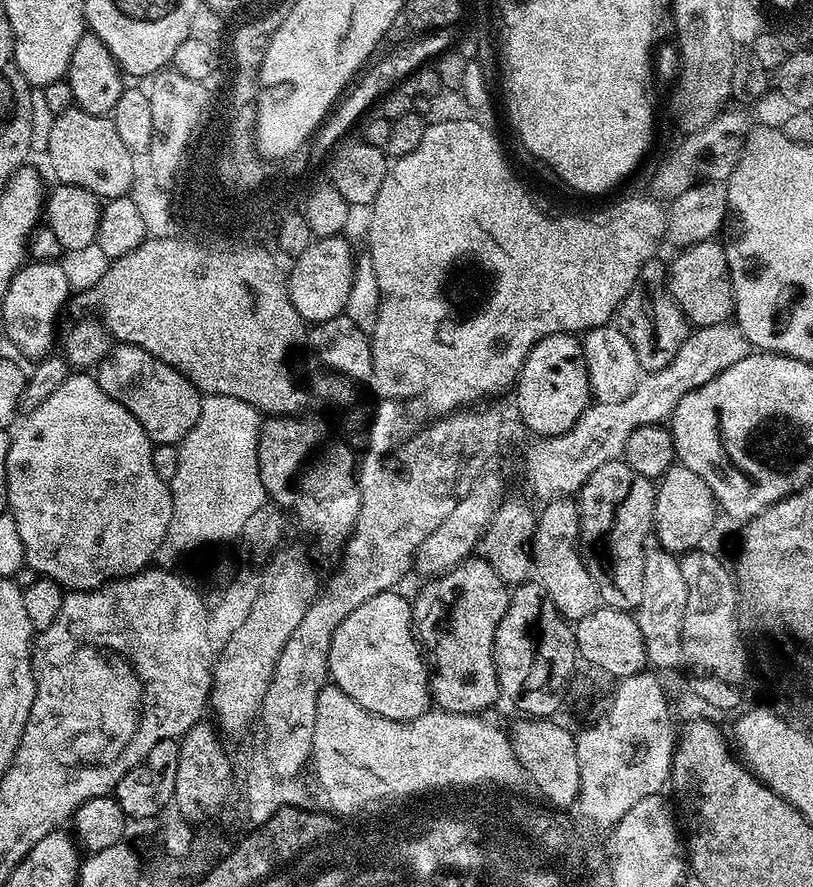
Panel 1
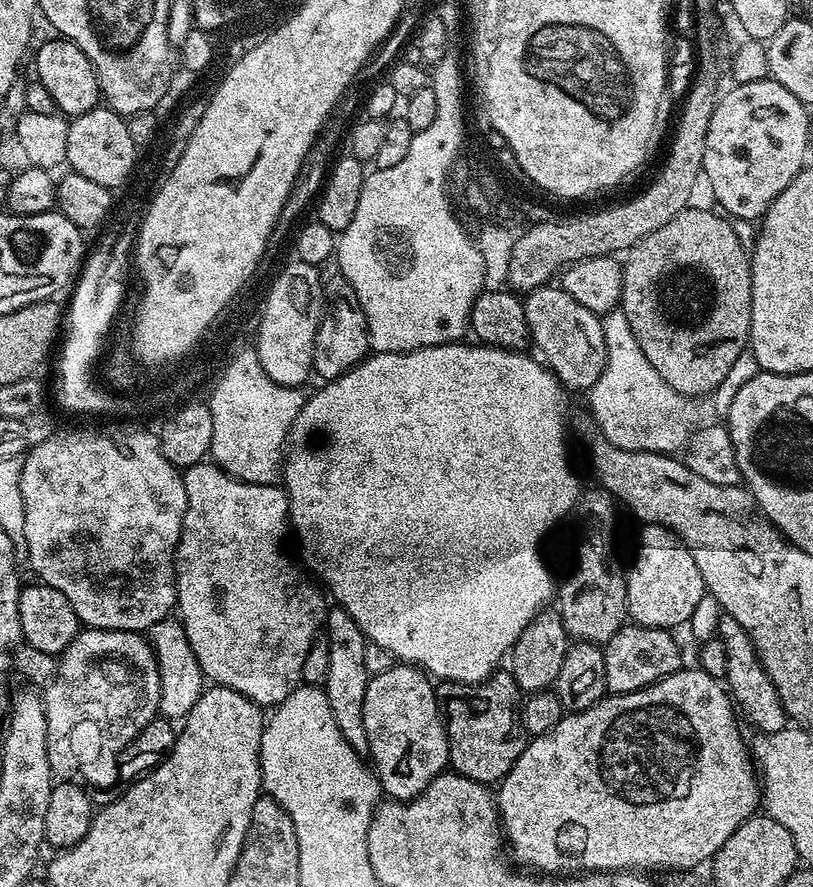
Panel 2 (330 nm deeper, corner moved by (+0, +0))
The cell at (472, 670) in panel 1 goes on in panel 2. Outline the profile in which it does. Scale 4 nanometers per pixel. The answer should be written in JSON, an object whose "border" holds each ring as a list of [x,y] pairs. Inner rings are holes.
{"border":[[[497,670],[481,684],[441,683],[436,688],[436,699],[442,709],[444,729],[448,735],[448,763],[451,771],[489,786],[503,780],[505,774],[514,766],[514,762],[518,762],[530,739],[520,713],[522,693],[518,682],[514,682],[511,671]]]}

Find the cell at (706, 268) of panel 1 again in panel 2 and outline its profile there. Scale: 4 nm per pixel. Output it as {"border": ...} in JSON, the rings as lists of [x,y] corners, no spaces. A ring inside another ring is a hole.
{"border":[[[696,207],[683,208],[674,218],[670,218],[670,222],[666,222],[666,226],[658,226],[654,234],[646,234],[646,238],[642,238],[633,248],[628,249],[626,259],[623,261],[624,281],[622,298],[619,302],[619,307],[626,314],[626,322],[630,322],[630,330],[634,330],[634,338],[638,338],[638,346],[642,346],[642,354],[646,354],[650,366],[654,366],[654,370],[662,374],[664,381],[685,398],[704,396],[707,392],[714,391],[731,374],[732,367],[740,360],[740,355],[743,352],[745,355],[749,347],[748,335],[752,309],[752,261],[749,249],[738,238],[738,234],[734,234],[731,223],[719,211],[707,212],[704,208]]]}

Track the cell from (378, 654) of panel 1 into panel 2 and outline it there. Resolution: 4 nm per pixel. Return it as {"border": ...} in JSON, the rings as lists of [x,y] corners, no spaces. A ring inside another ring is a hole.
{"border":[[[393,663],[390,670],[372,676],[366,686],[366,703],[362,705],[362,722],[366,722],[368,756],[385,797],[396,802],[412,800],[428,789],[430,782],[449,767],[448,735],[444,729],[442,709],[436,699],[436,688],[427,672],[415,664]]]}

